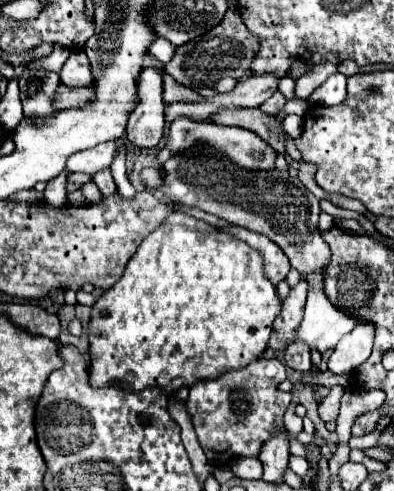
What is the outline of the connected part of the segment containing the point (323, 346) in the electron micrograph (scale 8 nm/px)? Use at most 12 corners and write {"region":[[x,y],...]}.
{"region":[[320,271],[306,275],[306,311],[292,343],[332,349],[364,323],[334,309]]}

